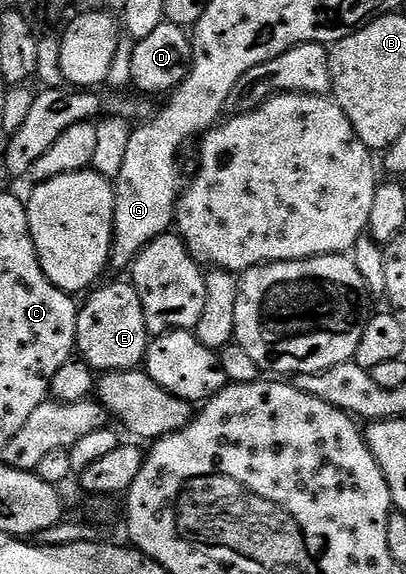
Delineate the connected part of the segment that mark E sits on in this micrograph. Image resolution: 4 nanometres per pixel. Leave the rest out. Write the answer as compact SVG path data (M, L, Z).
M132 282L125 284L105 284L94 287L84 297L77 314L77 343L75 352L84 360L94 373L136 372L144 365L145 355L151 343L147 318L143 314L143 302L139 302L139 294Z

